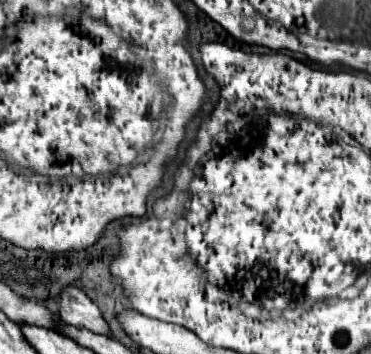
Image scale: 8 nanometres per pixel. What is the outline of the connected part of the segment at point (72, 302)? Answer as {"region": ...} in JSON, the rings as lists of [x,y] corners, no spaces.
{"region":[[[66,285],[62,299],[66,297],[66,305],[60,305],[60,319],[68,325],[76,325],[76,327],[86,327],[94,333],[104,333],[110,335],[106,321],[102,319],[98,307],[88,299],[88,295],[74,287],[74,285]]]}

